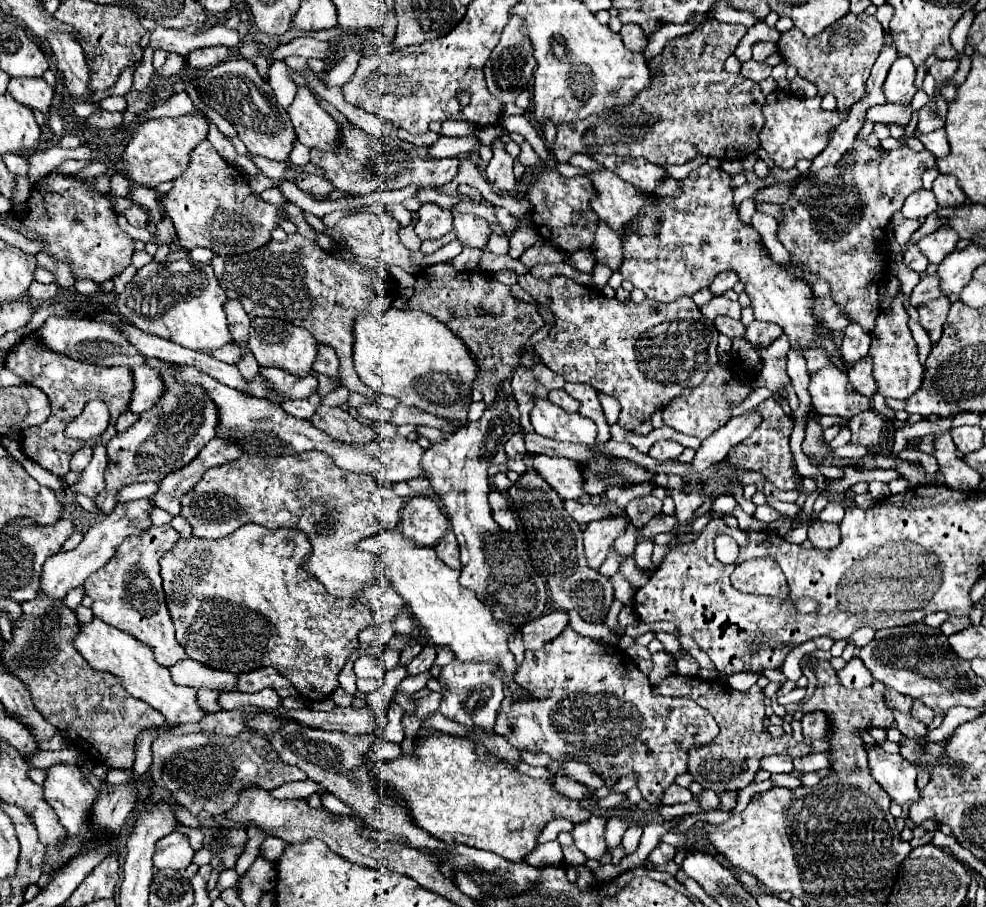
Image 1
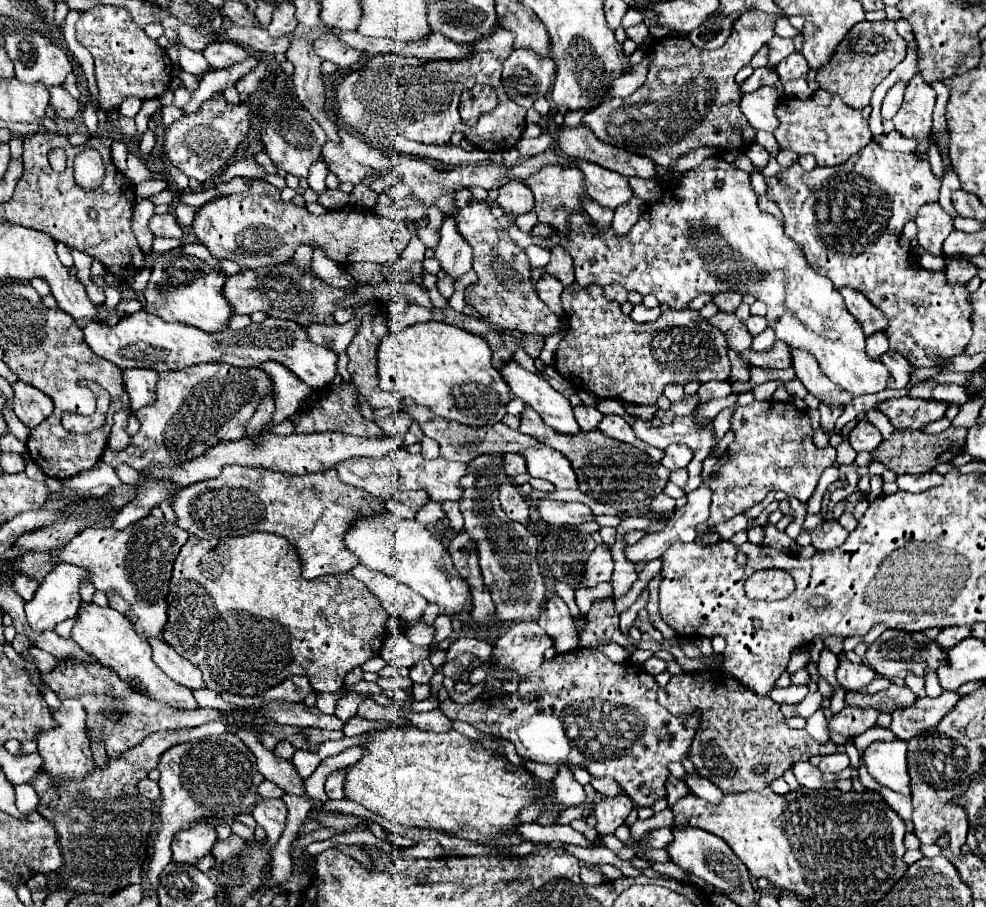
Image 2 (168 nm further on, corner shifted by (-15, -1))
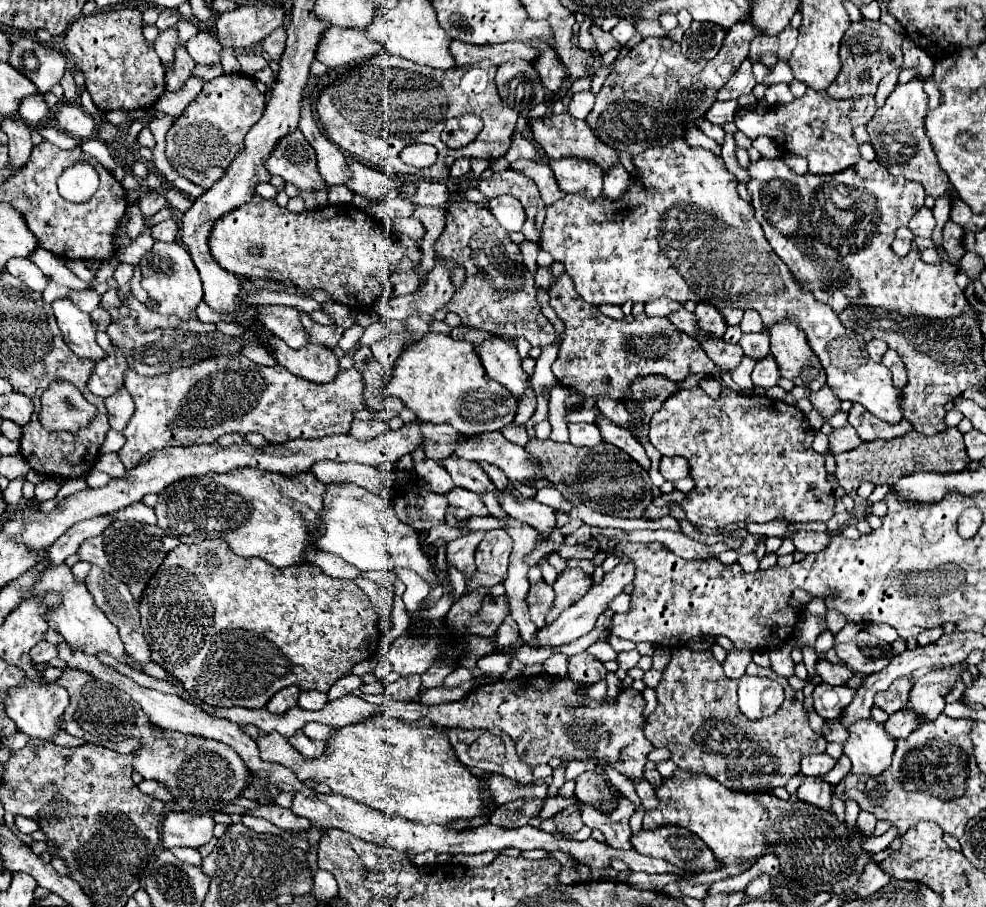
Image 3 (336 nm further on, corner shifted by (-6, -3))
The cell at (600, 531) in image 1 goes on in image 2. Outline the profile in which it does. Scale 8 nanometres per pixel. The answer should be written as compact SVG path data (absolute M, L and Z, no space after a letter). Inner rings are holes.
M601 542L593 550L591 558L587 560L587 566L583 570L583 578L585 578L585 584L587 586L597 586L599 582L611 580L611 574L613 574L611 548L605 542Z

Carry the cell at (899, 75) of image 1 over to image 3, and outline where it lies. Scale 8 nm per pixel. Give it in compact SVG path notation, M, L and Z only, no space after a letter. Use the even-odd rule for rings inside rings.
M912 80L908 84L898 84L896 90L888 96L886 104L876 110L874 118L866 124L870 134L870 144L876 152L876 158L892 176L904 176L906 180L916 180L924 186L926 194L932 198L940 198L944 194L950 196L950 204L958 198L954 188L950 186L948 176L940 170L934 148L924 132L924 118L928 114L928 96L922 90L920 80Z

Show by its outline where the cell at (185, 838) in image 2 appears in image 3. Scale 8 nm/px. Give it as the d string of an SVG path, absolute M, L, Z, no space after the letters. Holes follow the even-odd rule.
M170 810L164 814L164 822L160 830L162 844L168 850L178 846L200 848L210 842L214 826L216 822L208 814L190 814L190 812Z

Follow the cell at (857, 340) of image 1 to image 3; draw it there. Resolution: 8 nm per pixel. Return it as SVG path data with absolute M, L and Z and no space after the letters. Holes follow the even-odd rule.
M870 340L870 342L866 344L866 350L868 350L868 354L870 354L870 358L872 358L874 362L880 362L882 356L886 354L886 350L888 350L888 344L882 342L882 340Z

